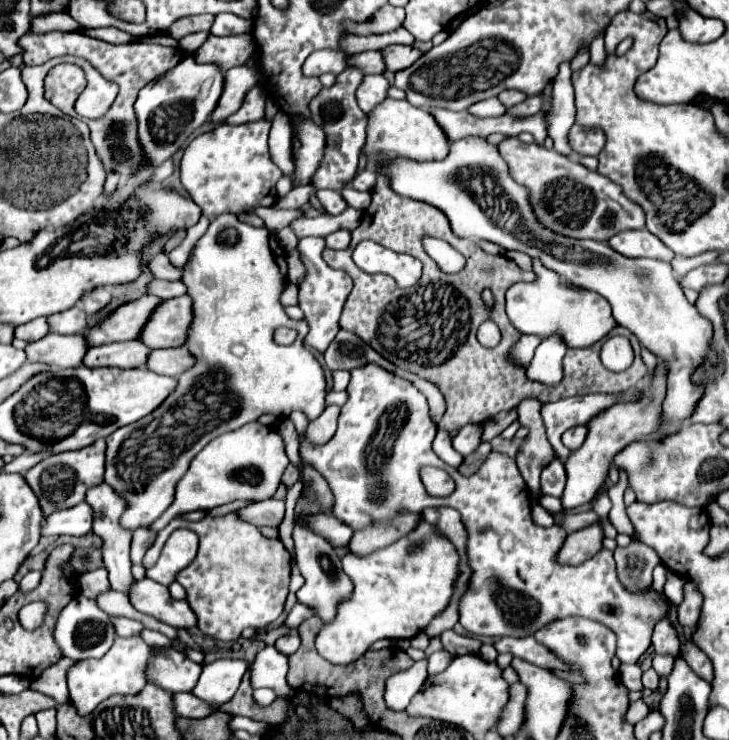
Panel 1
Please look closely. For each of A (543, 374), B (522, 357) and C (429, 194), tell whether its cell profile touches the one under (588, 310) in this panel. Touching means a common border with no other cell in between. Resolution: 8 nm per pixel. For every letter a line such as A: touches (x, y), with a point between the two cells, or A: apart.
A: touches (558, 339)
B: touches (534, 335)
C: touches (579, 287)

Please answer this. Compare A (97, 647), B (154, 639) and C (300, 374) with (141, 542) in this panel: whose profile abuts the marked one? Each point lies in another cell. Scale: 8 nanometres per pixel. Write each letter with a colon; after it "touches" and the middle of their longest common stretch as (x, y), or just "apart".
A: apart
B: apart
C: touches (140, 526)

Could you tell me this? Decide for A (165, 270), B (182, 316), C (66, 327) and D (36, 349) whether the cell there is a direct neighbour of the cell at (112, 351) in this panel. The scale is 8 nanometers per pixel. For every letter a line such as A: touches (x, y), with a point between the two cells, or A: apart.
A: apart
B: touches (145, 344)
C: apart
D: touches (85, 354)

